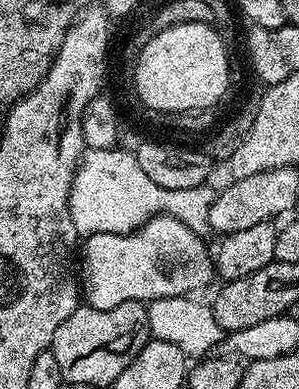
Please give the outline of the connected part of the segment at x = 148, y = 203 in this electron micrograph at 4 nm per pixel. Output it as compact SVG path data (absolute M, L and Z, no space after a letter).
M123 147L86 149L70 188L70 214L83 238L97 233L131 233L158 214L170 214L199 235L207 232L210 208L216 193L209 184L187 189L165 189L152 183L140 168L137 156Z

